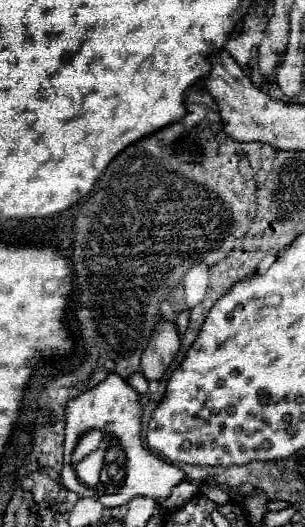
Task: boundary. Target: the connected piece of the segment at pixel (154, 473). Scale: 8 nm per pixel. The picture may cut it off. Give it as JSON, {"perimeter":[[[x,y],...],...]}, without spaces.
{"perimeter":[[[109,374],[107,380],[97,384],[95,388],[83,392],[79,398],[71,400],[67,404],[67,426],[65,426],[65,464],[63,464],[63,486],[67,490],[73,490],[81,496],[85,496],[83,484],[79,482],[73,464],[71,464],[71,454],[83,434],[89,430],[101,430],[105,434],[111,434],[117,438],[125,452],[125,482],[121,490],[113,496],[99,496],[105,506],[121,506],[133,500],[135,496],[147,496],[153,498],[157,504],[161,504],[165,498],[171,496],[171,490],[185,480],[185,472],[179,470],[175,464],[161,460],[157,454],[153,454],[141,440],[141,416],[143,408],[139,404],[139,394],[117,374]]]}

